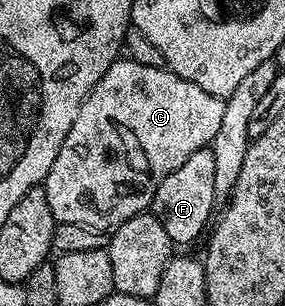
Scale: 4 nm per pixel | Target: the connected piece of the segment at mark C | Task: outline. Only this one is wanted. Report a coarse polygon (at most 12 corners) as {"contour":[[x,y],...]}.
{"contour":[[113,62],[43,185],[105,230],[213,143],[222,99]]}

